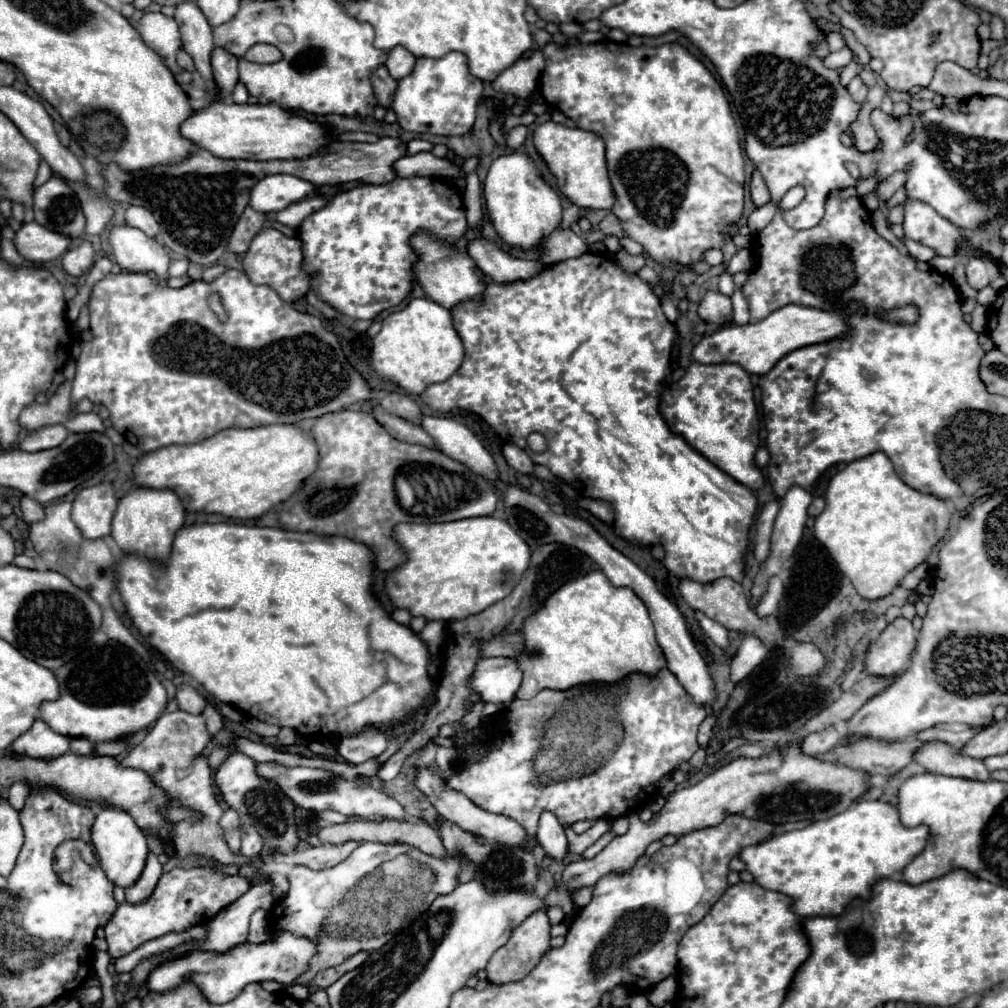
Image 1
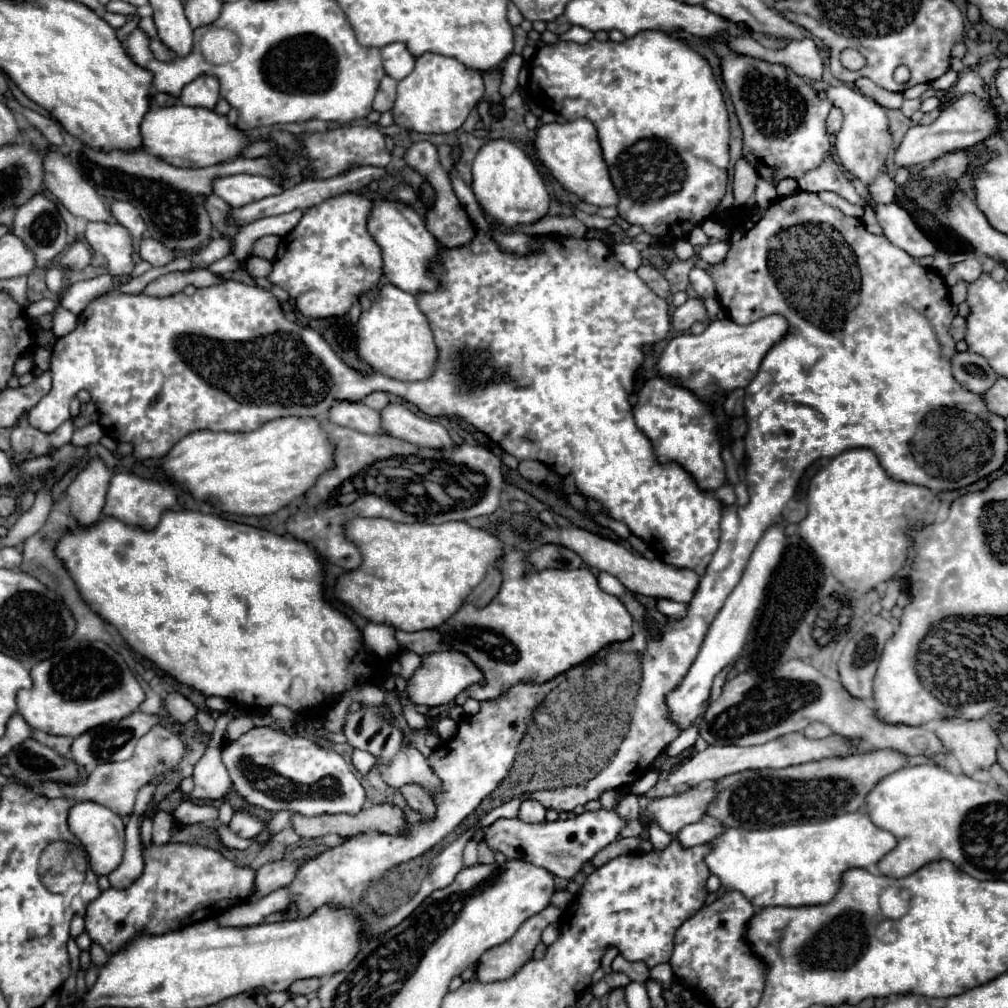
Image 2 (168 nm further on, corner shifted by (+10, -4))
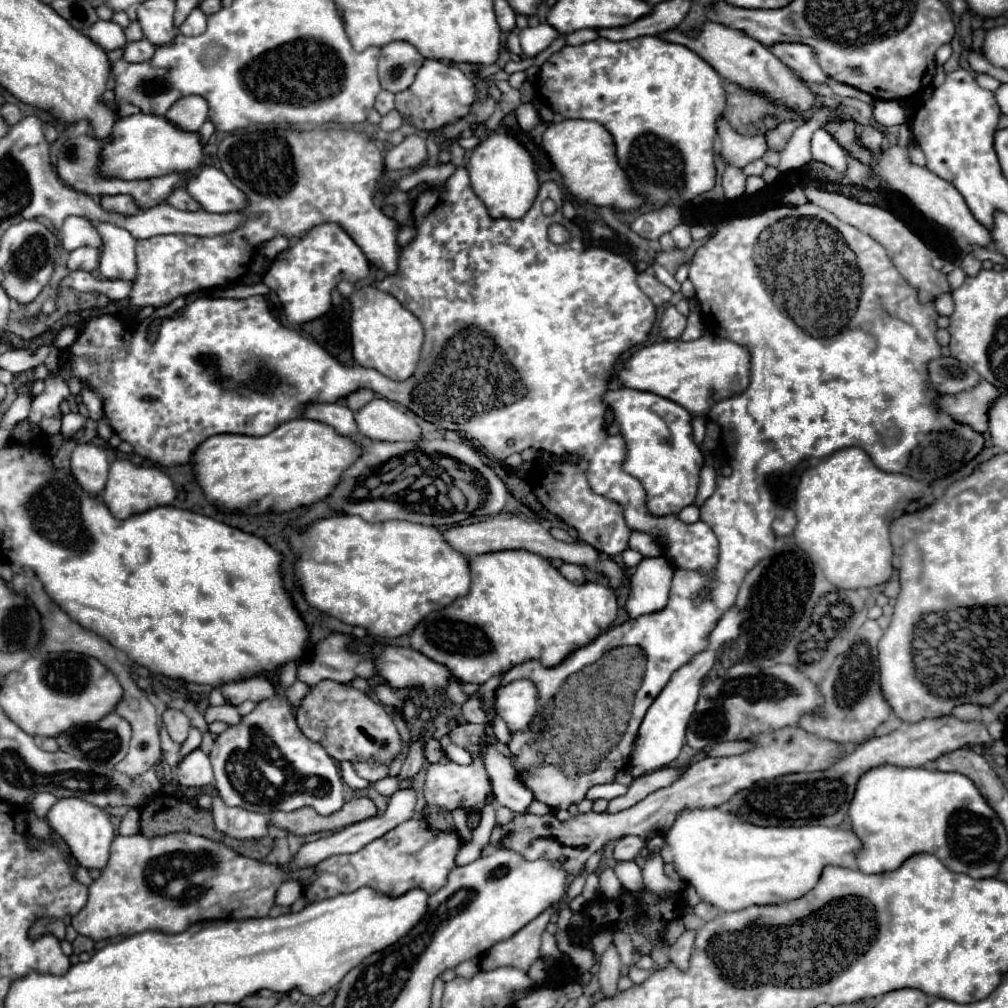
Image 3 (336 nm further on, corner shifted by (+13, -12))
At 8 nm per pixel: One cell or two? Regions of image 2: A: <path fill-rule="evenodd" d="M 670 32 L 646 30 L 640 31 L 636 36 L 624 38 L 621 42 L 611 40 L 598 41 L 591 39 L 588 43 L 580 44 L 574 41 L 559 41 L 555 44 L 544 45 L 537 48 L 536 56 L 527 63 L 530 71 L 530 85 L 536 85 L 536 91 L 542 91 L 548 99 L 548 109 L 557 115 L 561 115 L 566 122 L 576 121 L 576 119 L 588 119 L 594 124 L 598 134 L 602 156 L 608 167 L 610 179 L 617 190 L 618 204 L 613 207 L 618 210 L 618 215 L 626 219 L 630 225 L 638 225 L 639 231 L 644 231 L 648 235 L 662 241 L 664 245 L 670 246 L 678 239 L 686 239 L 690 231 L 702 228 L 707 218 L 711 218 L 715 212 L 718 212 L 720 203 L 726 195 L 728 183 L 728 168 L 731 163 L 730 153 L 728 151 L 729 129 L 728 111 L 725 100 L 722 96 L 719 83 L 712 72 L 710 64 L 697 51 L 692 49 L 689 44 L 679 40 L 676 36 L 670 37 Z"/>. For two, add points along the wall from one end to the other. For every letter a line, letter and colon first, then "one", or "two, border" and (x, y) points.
A: one

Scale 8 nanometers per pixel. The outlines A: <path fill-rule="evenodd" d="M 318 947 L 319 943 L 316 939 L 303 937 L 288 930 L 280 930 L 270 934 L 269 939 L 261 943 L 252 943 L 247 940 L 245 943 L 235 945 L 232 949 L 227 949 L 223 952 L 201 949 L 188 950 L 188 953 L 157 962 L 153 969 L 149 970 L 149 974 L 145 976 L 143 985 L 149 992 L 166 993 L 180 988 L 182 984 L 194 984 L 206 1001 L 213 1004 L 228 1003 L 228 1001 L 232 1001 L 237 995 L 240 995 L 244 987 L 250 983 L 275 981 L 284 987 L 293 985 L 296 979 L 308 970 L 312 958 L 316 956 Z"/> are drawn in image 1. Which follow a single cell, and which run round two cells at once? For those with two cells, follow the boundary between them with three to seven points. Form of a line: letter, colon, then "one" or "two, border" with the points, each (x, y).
A: one

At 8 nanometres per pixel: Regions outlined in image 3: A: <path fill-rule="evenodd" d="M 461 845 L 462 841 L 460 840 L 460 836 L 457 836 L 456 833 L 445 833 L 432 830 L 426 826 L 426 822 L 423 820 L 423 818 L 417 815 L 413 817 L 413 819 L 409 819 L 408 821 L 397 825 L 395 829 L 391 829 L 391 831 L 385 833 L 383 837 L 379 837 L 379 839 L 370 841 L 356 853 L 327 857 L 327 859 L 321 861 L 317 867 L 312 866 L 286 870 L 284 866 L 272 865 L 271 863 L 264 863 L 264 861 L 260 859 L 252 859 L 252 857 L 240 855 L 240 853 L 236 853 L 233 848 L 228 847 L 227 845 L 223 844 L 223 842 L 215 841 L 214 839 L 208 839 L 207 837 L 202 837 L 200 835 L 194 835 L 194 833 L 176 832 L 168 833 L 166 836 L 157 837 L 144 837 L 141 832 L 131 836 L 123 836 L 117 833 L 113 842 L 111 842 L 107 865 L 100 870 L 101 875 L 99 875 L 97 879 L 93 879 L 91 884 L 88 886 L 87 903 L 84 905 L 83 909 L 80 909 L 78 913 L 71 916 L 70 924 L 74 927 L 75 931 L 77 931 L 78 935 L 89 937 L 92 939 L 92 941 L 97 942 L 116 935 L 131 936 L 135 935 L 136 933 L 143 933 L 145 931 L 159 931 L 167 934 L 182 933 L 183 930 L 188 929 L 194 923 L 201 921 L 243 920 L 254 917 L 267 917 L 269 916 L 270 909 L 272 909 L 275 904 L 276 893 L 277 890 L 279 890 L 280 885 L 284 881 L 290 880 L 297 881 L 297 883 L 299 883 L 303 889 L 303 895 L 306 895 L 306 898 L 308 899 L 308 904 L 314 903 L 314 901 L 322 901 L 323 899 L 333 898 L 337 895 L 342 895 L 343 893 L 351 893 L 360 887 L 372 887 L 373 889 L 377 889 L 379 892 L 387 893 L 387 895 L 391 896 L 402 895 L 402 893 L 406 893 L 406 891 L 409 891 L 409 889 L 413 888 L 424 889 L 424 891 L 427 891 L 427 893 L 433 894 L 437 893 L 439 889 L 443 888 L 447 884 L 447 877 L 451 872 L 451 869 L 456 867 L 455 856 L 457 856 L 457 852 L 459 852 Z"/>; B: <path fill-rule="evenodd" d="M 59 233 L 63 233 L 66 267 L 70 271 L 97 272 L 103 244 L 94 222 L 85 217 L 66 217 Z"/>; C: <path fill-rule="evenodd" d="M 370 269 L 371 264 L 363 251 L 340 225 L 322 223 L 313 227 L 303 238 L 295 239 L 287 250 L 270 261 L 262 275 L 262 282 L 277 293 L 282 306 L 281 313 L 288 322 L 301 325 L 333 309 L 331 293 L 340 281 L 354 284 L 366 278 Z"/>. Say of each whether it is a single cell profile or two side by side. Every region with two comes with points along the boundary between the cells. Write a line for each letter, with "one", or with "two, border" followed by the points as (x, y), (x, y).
A: two, border (317, 867), (315, 878), (303, 889)
B: two, border (102, 249), (83, 245), (66, 255)
C: one

